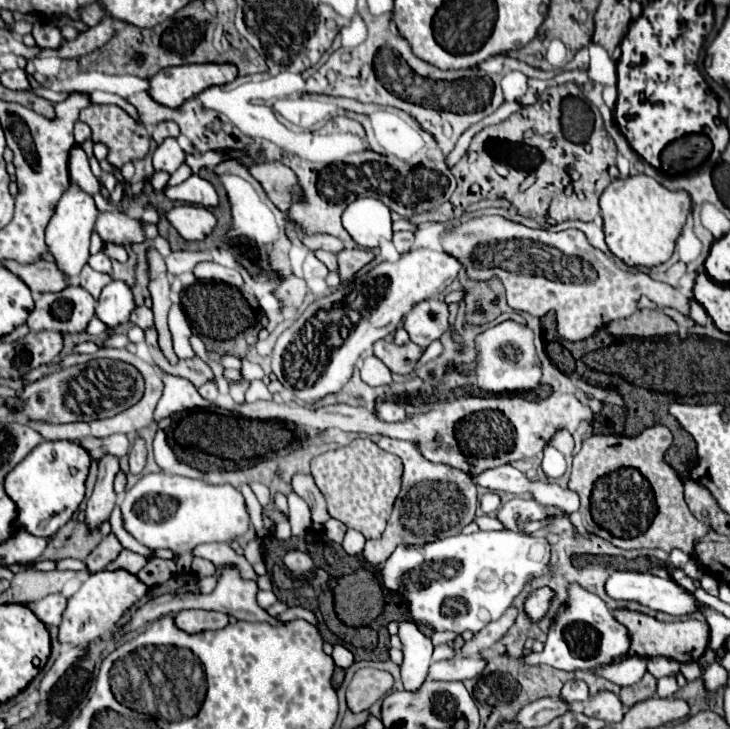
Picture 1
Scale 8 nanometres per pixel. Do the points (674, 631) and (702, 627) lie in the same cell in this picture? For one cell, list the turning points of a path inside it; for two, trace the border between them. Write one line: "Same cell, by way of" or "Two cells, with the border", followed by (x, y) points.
Same cell, by way of (679, 626)

